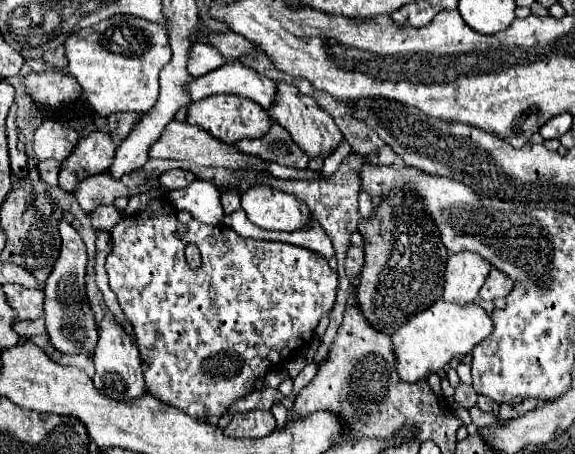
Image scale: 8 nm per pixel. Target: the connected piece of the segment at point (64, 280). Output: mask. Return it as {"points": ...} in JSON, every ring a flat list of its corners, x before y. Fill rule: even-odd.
{"points":[[61,220,59,224,61,252,53,266,53,272,47,278,45,286,45,324,49,340,61,354,85,354,91,356,97,346,97,322,89,306,85,272,87,272,87,250,79,232]]}

